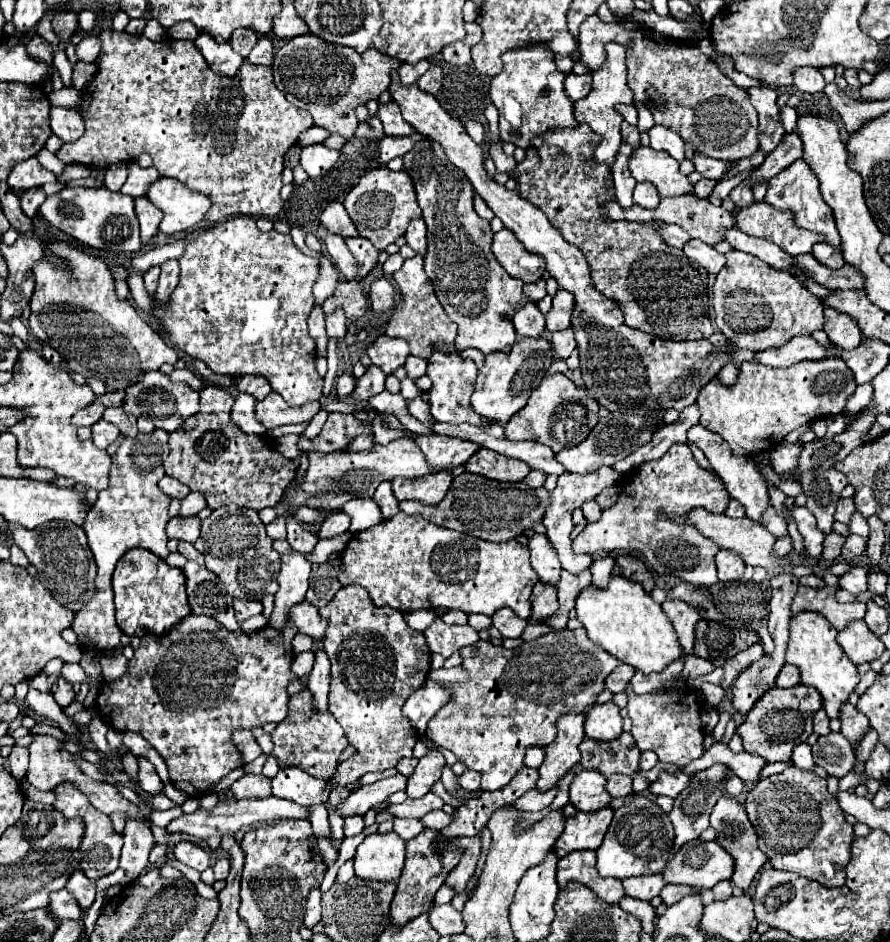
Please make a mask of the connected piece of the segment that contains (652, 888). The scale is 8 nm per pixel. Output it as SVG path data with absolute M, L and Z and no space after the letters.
M651 874L651 876L633 876L633 878L625 878L623 880L623 888L625 894L637 900L651 900L655 896L659 896L661 888L665 886L661 874Z

